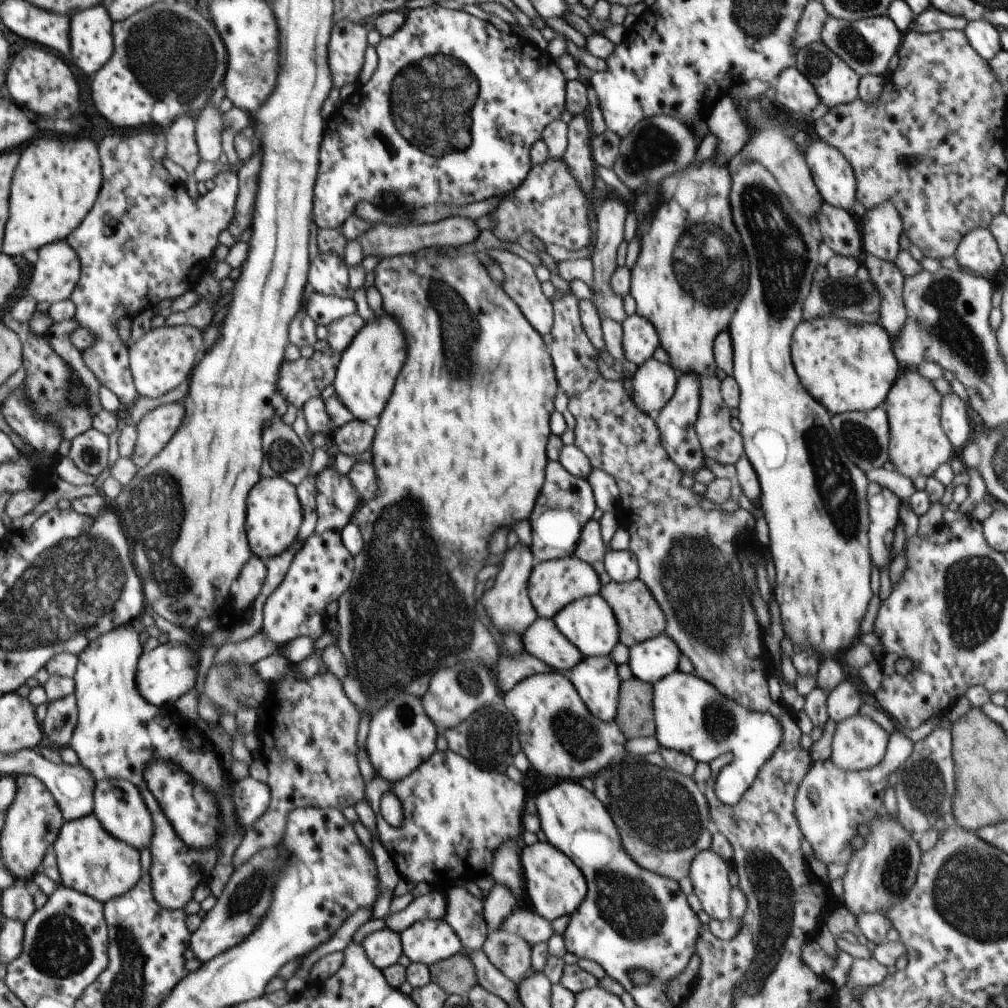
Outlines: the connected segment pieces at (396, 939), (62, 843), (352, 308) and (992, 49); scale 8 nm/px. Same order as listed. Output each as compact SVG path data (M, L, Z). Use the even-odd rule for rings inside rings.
M388 927L365 936L361 945L372 964L380 970L398 963L403 955L401 933Z
M94 813L65 822L51 849L56 855L61 876L60 884L82 894L91 895L101 903L122 897L134 889L143 878L138 849L112 835Z
M306 285L307 304L304 311L311 316L317 325L329 325L333 320L357 312L354 299L341 299L339 296L328 296L312 290Z
M970 21L964 30L972 48L984 58L991 61L1003 50L999 32L993 24L986 21Z

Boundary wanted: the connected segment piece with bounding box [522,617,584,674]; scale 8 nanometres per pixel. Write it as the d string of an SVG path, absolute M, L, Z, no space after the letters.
M538 617L523 634L524 650L563 674L570 673L583 654L558 630L552 619Z

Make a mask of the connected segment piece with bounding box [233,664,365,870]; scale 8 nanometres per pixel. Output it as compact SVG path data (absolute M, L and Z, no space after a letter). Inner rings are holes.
M290 664L279 680L270 684L270 692L276 694L276 700L286 702L286 708L268 708L270 718L266 718L274 722L280 718L284 724L264 722L262 730L270 730L270 734L262 734L262 738L259 738L266 738L266 746L272 746L268 748L265 763L269 772L267 785L271 790L271 799L268 810L245 830L233 858L235 870L259 850L278 845L283 840L288 814L294 809L316 807L342 811L365 798L365 783L356 759L360 712L344 692L342 682L335 674L326 671L313 678L298 678L296 666Z

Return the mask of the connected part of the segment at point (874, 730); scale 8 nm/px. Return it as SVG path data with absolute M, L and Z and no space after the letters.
M858 712L837 724L830 758L842 770L863 771L884 758L888 743L888 732Z

